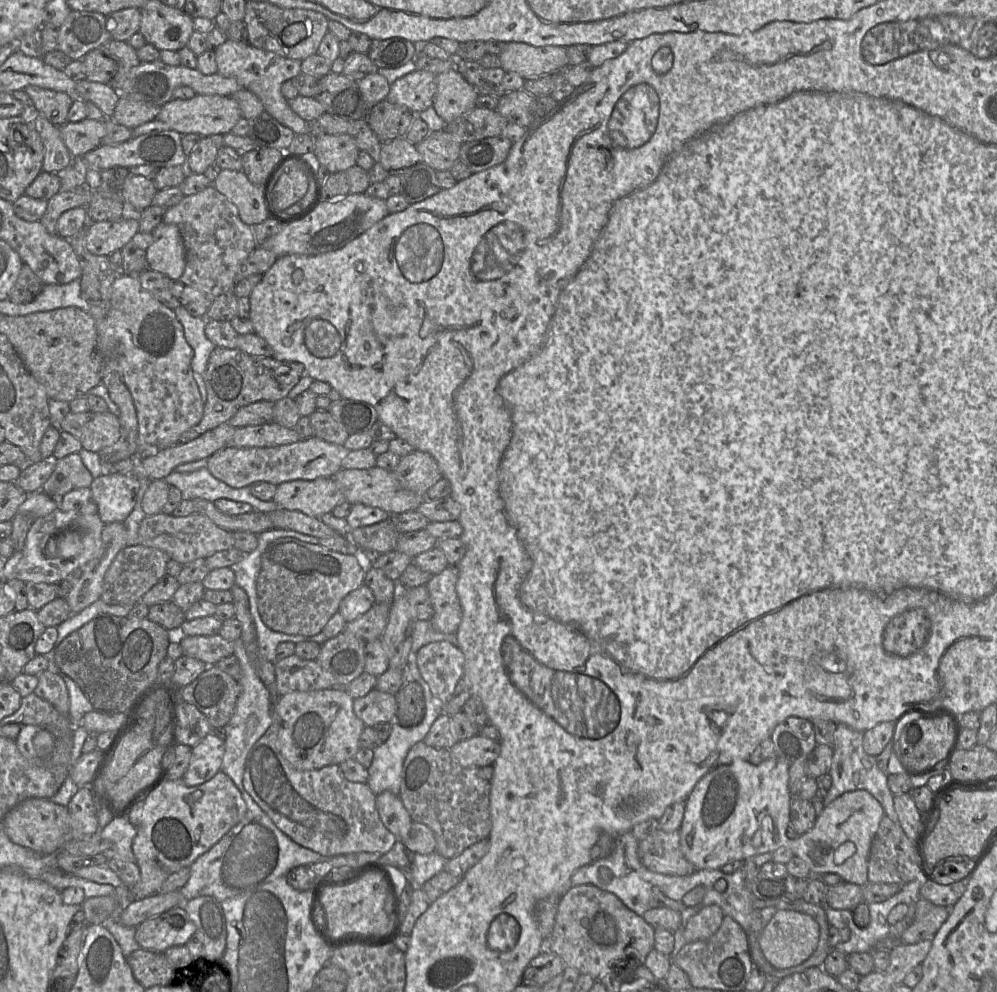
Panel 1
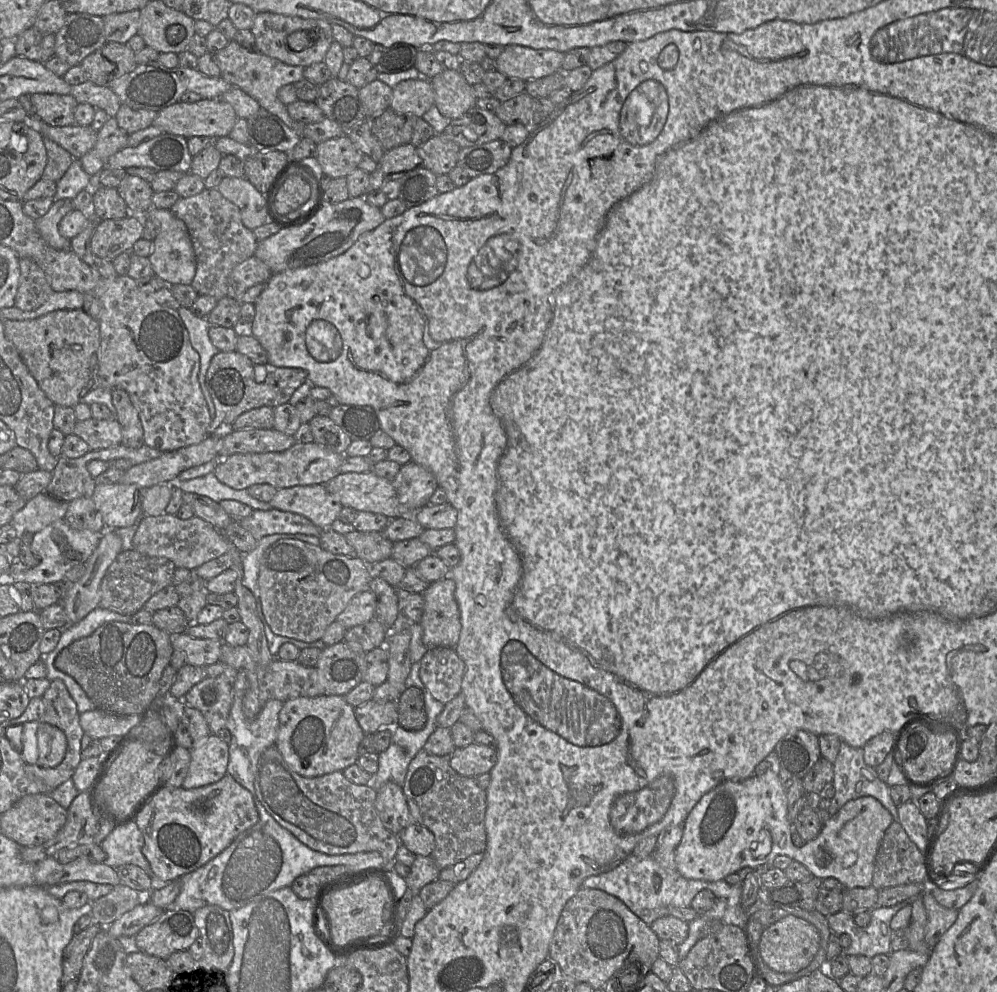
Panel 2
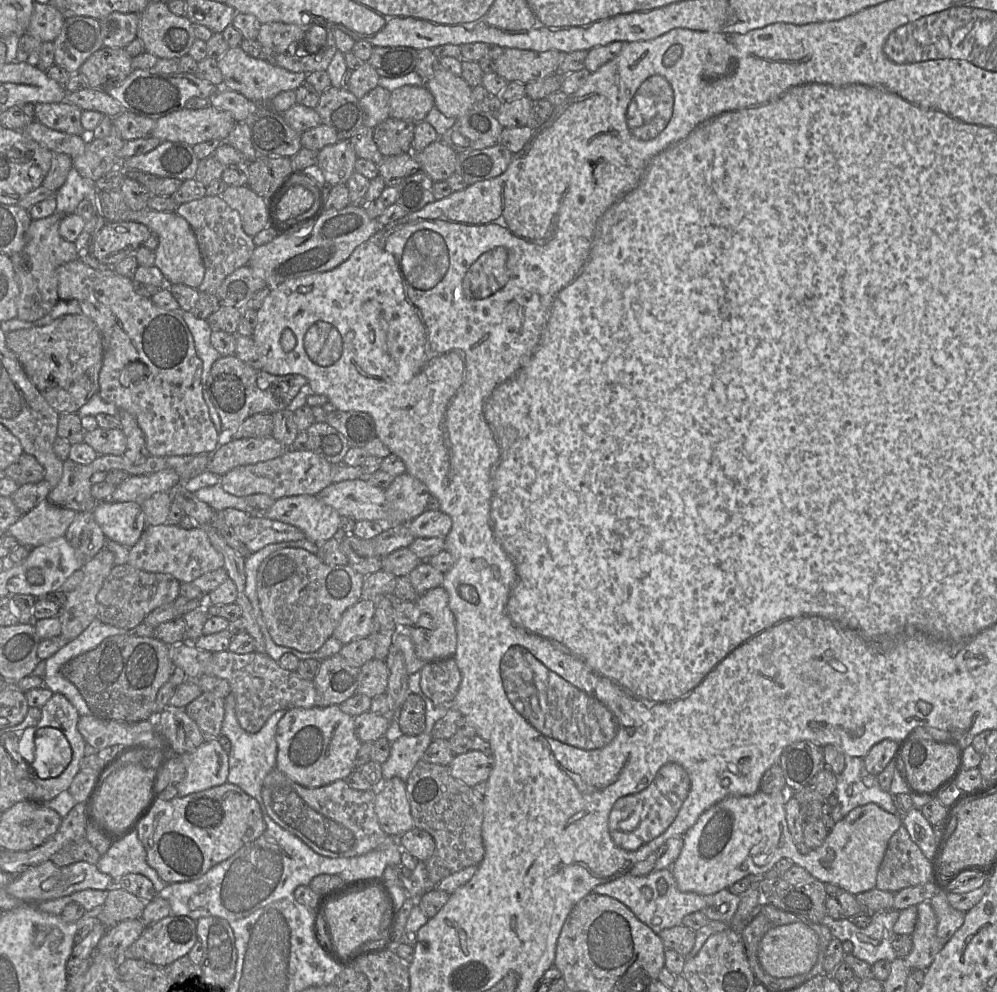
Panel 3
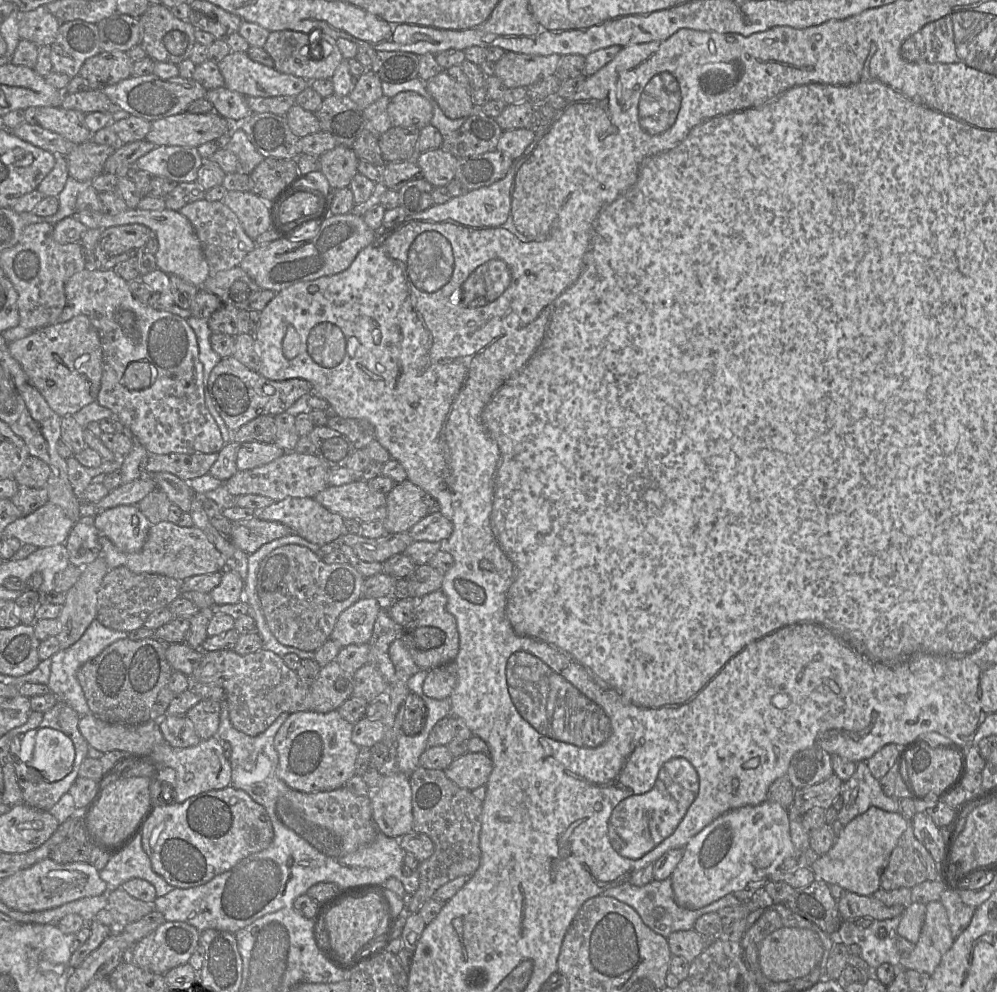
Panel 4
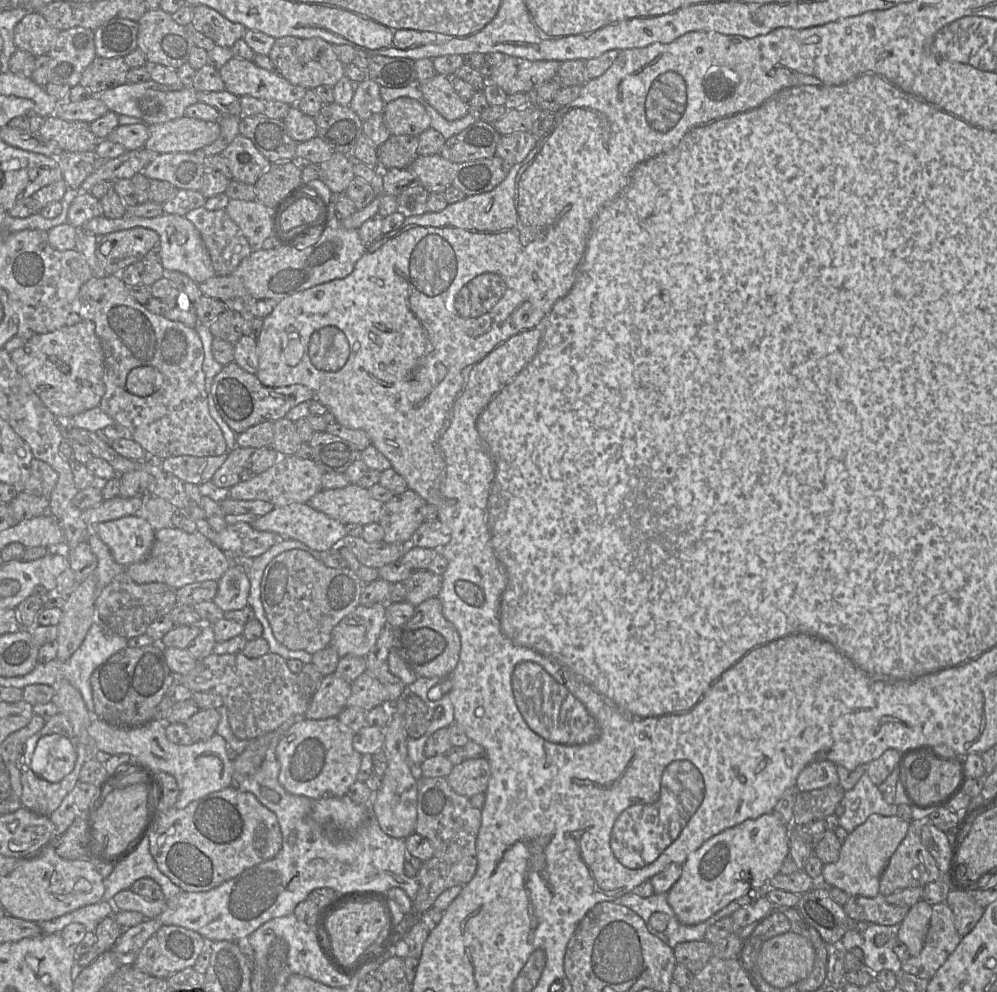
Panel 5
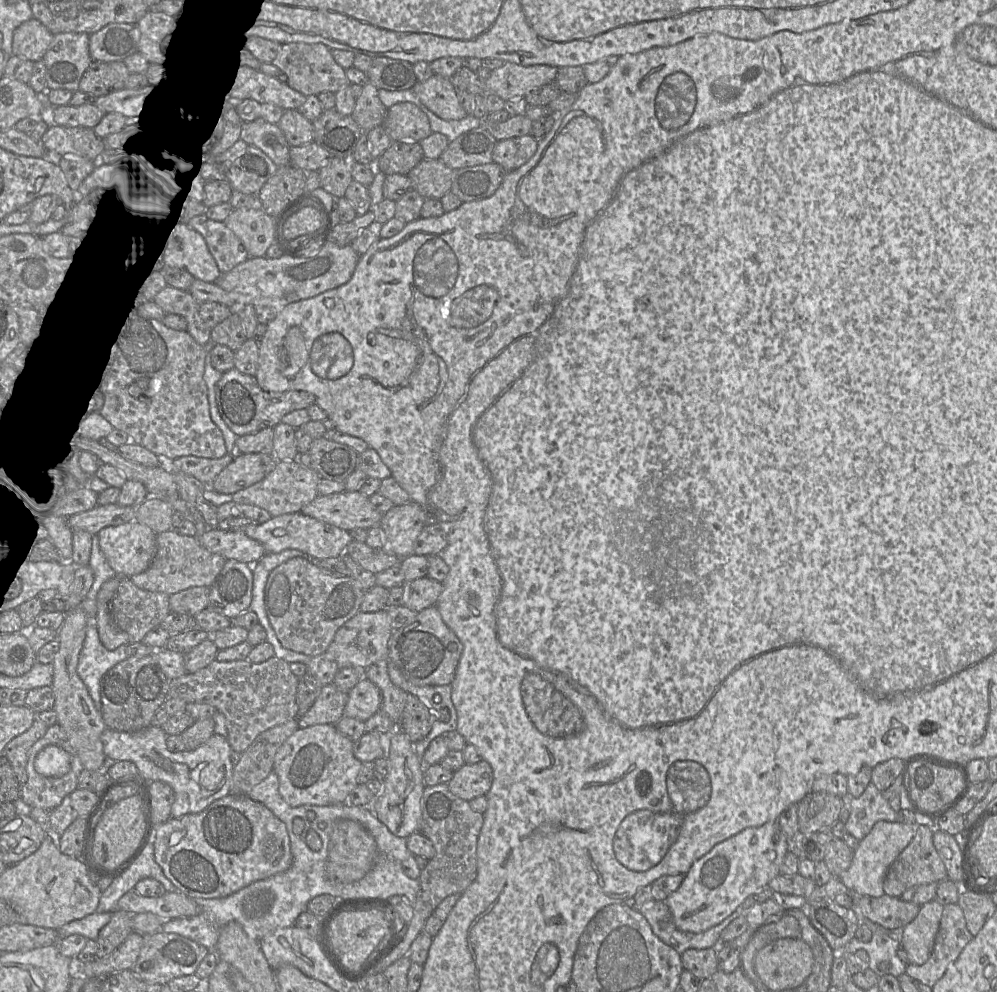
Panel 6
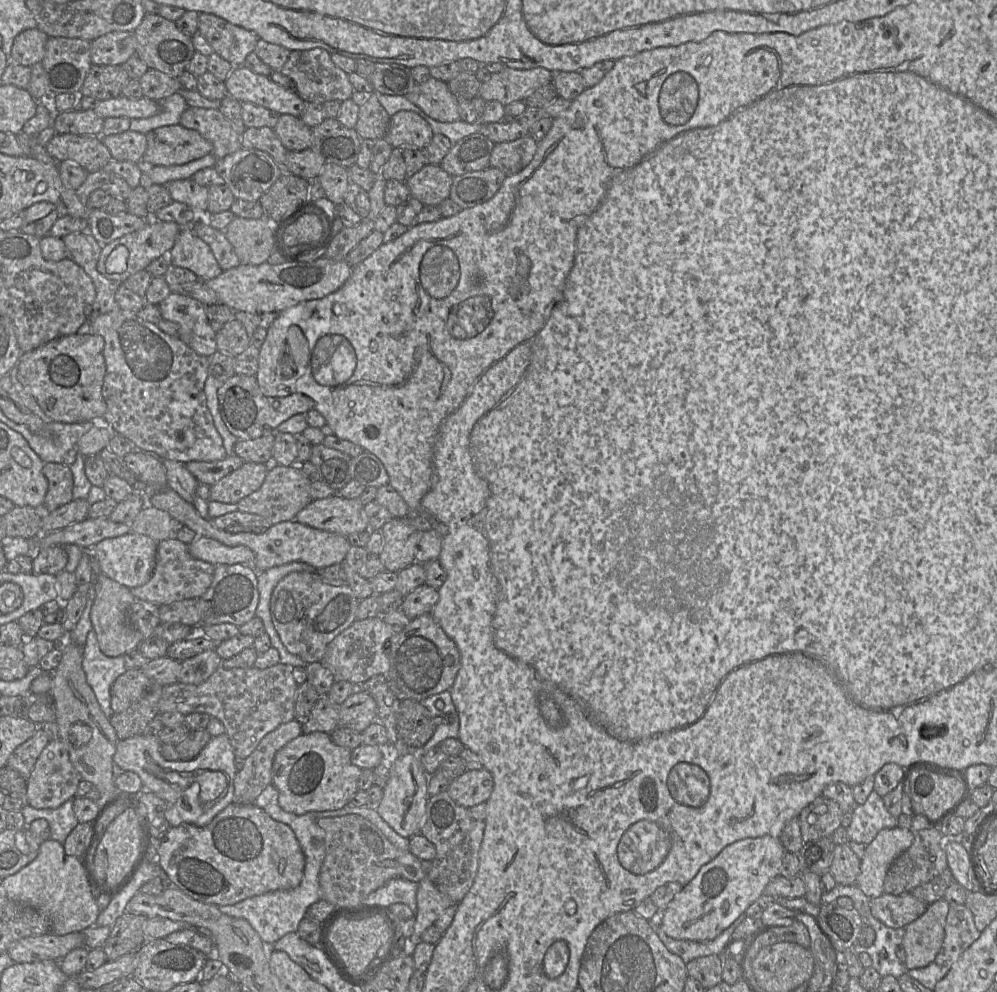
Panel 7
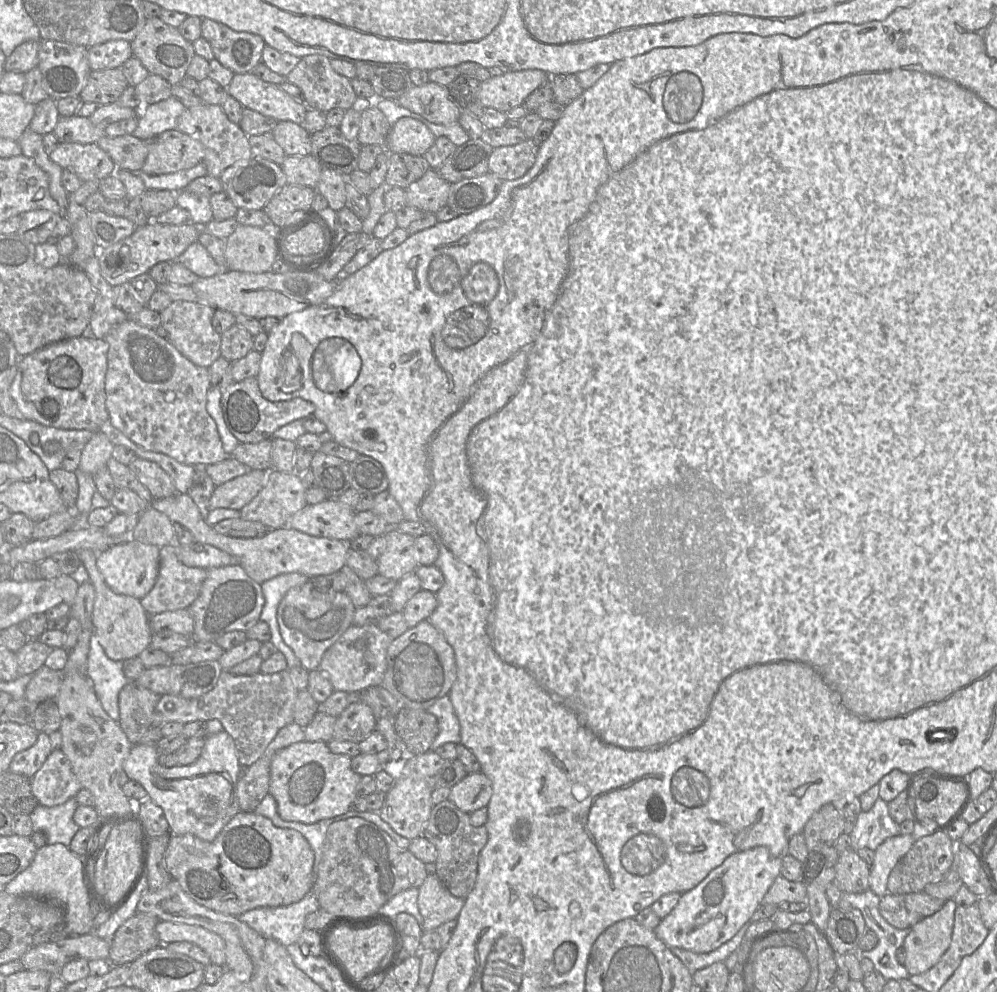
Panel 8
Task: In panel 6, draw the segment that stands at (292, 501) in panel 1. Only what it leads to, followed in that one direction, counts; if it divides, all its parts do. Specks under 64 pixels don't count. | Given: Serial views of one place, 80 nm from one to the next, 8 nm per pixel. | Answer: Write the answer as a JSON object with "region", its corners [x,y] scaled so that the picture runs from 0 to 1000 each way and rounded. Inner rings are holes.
{"region":[[[303,516],[273,521],[263,528],[249,529],[240,534],[262,547],[268,557],[297,553],[320,564],[343,561],[352,546],[350,535],[308,520]]]}

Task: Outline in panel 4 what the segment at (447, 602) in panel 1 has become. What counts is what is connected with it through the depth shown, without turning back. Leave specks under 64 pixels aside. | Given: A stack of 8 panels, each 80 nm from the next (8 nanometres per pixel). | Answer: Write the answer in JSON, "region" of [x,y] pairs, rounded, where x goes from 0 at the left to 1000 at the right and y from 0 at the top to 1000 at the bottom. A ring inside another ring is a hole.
{"region":[[[443,595],[432,597],[417,607],[412,626],[401,632],[400,643],[422,675],[430,676],[456,665],[460,656],[458,628],[448,616],[448,602]]]}

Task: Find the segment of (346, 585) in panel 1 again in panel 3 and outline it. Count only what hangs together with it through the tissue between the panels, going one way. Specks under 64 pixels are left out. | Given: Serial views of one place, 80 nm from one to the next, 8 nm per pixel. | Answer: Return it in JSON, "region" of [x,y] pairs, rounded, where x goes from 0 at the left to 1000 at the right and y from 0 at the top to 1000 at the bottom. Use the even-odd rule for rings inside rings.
{"region":[[[303,552],[273,556],[259,574],[257,593],[274,646],[301,657],[318,657],[333,642],[345,616],[363,603],[365,583],[349,569],[328,570]]]}

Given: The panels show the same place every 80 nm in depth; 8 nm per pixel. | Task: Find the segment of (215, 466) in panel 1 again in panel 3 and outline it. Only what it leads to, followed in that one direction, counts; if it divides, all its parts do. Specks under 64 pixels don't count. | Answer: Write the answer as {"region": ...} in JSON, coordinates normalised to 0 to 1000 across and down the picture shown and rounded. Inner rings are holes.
{"region":[[[289,453],[275,463],[238,470],[223,479],[221,486],[228,497],[239,501],[267,498],[275,504],[279,504],[290,500],[318,499],[333,487],[335,470],[338,469],[333,469],[313,454]]]}

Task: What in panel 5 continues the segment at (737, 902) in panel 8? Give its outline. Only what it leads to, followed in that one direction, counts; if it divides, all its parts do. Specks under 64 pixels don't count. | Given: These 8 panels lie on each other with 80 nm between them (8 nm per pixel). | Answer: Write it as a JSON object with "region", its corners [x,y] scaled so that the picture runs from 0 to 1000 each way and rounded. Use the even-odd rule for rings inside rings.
{"region":[[[768,820],[758,826],[747,827],[713,844],[689,864],[684,872],[683,883],[670,899],[670,910],[683,930],[687,932],[701,931],[751,897],[771,896],[772,887],[782,880],[783,872],[790,862],[791,833],[777,820]]]}

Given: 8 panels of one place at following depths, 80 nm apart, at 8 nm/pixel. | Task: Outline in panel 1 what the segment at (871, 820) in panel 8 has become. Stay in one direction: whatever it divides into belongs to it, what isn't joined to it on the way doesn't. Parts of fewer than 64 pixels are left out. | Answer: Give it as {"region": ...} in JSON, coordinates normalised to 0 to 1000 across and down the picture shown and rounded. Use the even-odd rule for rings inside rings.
{"region":[[[840,730],[835,755],[836,762],[831,777],[835,784],[835,791],[827,802],[826,813],[832,810],[846,799],[868,796],[884,810],[888,822],[891,823],[899,833],[904,833],[897,815],[897,801],[891,793],[891,780],[881,773],[879,763],[871,761],[867,757],[866,738],[857,736],[848,730]]]}

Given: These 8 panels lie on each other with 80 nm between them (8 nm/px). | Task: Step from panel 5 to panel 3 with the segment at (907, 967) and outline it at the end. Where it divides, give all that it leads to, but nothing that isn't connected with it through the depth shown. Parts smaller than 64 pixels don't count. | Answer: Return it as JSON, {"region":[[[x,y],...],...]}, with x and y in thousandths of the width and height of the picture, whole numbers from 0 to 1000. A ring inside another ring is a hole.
{"region":[[[932,908],[920,912],[920,928],[914,945],[916,957],[907,968],[914,978],[929,979],[949,951],[940,944],[940,925]]]}

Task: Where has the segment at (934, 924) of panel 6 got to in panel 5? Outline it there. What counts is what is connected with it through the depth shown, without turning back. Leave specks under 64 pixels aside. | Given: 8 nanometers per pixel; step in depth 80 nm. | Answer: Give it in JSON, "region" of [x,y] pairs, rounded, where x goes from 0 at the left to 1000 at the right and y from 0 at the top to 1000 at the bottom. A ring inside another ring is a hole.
{"region":[[[924,907],[912,915],[903,930],[901,947],[911,956],[913,964],[921,964],[927,954],[935,922],[935,913]]]}

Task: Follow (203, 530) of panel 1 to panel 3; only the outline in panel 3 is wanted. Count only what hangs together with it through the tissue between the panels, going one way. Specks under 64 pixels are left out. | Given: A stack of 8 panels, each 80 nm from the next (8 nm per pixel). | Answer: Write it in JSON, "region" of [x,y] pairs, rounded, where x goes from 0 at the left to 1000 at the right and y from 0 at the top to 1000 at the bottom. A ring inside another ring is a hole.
{"region":[[[179,528],[147,529],[138,546],[129,553],[128,569],[151,578],[170,579],[181,588],[194,587],[206,578],[225,572],[225,563],[213,550],[205,532],[185,533]]]}

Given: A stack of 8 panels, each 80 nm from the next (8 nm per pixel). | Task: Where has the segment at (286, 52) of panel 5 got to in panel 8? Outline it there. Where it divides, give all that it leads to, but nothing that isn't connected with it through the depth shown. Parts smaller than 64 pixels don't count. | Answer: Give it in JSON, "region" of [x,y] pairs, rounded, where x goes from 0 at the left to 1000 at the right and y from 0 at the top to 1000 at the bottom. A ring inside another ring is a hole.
{"region":[[[323,54],[301,58],[287,81],[301,89],[309,109],[325,114],[336,109],[348,112],[358,99],[352,81],[339,75],[333,69],[331,58]]]}

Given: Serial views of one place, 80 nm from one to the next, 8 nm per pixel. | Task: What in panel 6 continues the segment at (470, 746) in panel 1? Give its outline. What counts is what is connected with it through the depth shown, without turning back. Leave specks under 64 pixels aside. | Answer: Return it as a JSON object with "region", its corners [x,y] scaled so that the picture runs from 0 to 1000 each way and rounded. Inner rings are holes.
{"region":[[[482,766],[475,770],[466,769],[454,778],[454,782],[448,790],[454,800],[470,808],[477,803],[487,801],[493,787],[493,773],[488,767]]]}

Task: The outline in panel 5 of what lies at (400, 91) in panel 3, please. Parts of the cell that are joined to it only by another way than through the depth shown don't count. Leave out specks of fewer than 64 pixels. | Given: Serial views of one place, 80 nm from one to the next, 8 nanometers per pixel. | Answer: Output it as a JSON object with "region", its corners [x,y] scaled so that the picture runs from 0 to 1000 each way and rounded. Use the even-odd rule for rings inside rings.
{"region":[[[401,98],[387,104],[383,114],[393,136],[420,137],[432,126],[432,118],[425,107],[410,98]]]}

